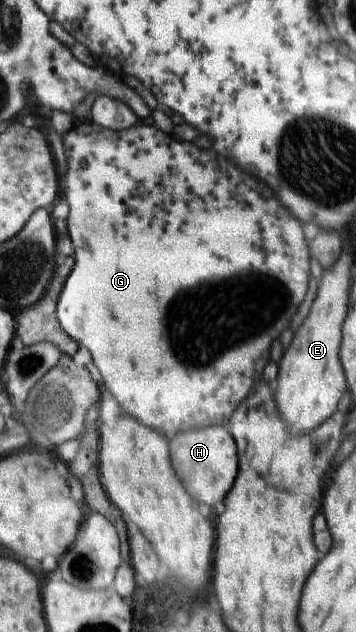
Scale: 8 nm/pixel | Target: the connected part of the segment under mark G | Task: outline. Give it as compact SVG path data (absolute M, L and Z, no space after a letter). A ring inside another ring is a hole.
M93 120L89 122L72 122L71 128L62 136L64 155L67 161L65 175L65 198L69 204L69 238L75 248L75 272L71 272L71 280L67 280L67 288L63 288L63 298L59 300L59 325L69 336L75 336L79 344L83 344L93 356L95 366L99 368L107 388L113 392L117 402L125 412L139 418L147 426L159 430L167 438L173 438L177 432L187 428L203 428L209 424L223 424L229 420L235 406L245 398L249 388L263 376L263 368L269 362L271 342L280 338L282 332L297 313L297 308L305 298L309 282L310 248L305 243L305 226L299 224L271 194L271 190L243 174L243 170L235 168L233 162L221 160L215 150L197 148L191 142L179 142L155 126L134 124L129 130L117 132L113 140L114 130L103 128ZM197 182L203 188L179 188L179 184Z

